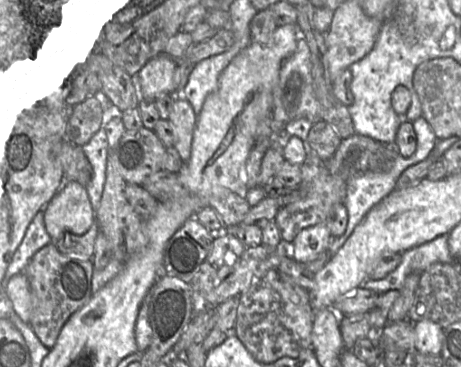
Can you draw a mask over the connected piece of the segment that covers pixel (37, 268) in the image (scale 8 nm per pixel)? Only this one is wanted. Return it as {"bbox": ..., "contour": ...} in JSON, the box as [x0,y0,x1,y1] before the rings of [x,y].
{"bbox":[24,242,94,349],"contour":[[[49,242],[30,258],[24,273],[28,279],[32,309],[29,325],[42,344],[51,349],[68,318],[92,296],[91,278],[94,267],[91,259],[79,259],[62,254]]]}

